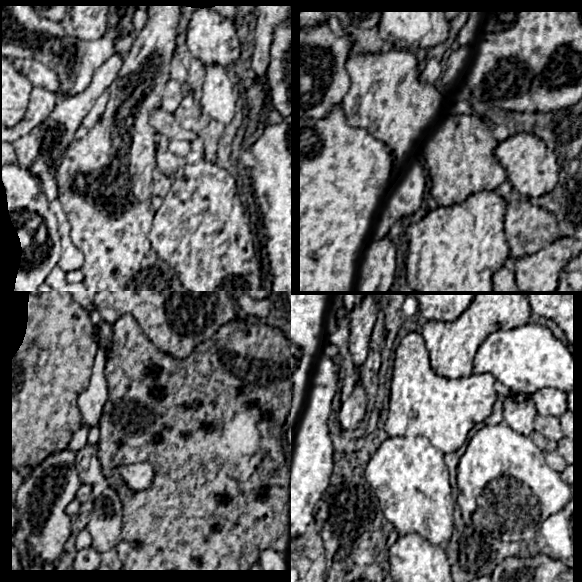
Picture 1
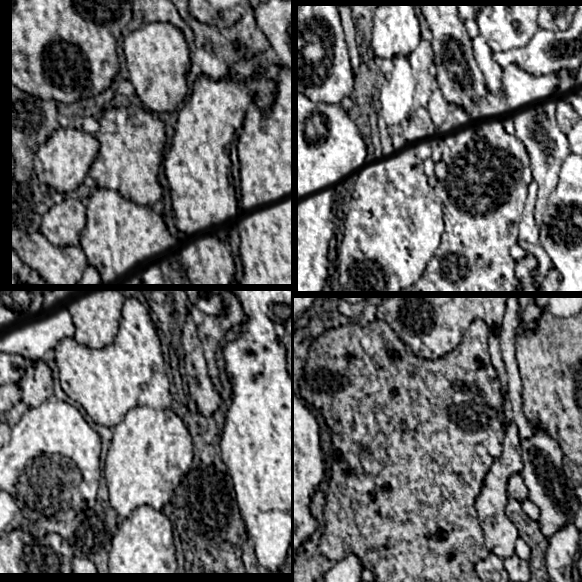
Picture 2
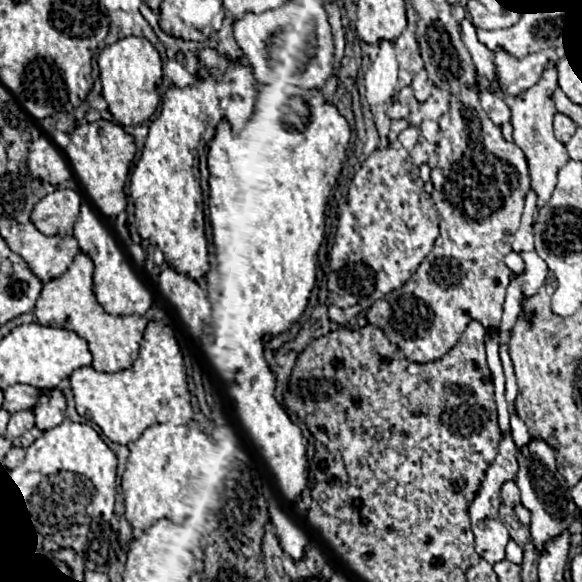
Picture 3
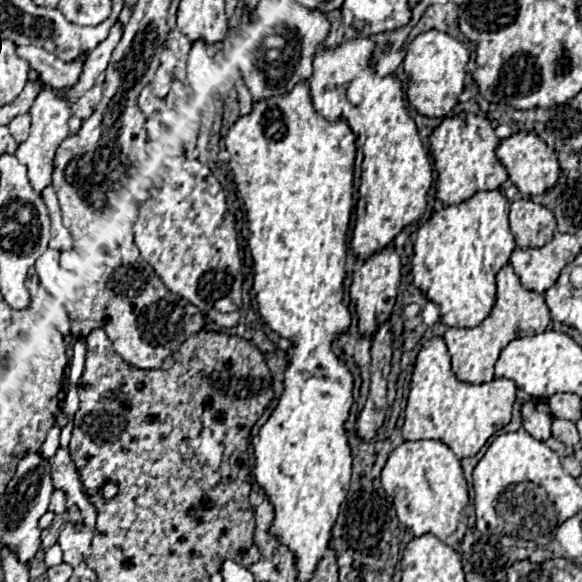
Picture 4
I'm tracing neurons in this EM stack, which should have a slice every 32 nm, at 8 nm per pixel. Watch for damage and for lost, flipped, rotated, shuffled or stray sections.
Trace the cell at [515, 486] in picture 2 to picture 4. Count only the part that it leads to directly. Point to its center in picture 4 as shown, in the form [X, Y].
[57, 502]

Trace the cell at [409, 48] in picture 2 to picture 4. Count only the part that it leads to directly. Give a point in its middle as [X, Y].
[200, 19]

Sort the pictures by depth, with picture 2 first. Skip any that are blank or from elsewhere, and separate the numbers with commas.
2, 3, 4, 1

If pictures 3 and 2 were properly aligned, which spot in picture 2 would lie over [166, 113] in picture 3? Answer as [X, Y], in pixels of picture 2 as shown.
[195, 101]

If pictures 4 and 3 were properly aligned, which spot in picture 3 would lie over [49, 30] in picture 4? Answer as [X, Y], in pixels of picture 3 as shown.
[535, 32]

